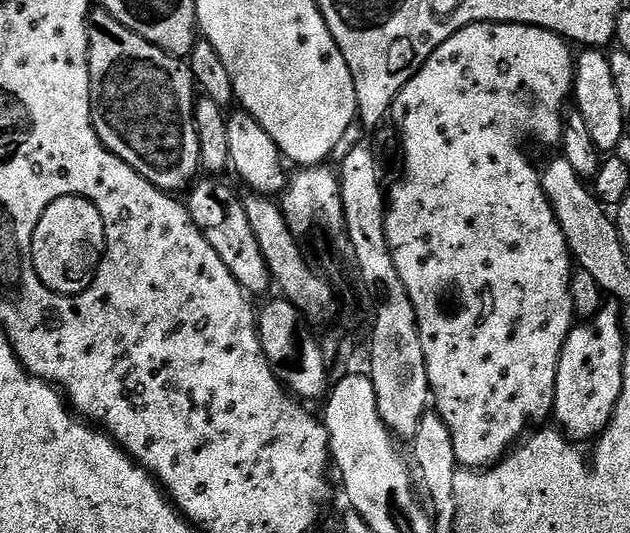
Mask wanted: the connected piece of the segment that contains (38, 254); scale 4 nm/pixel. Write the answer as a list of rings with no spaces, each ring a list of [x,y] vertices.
[[[61,195],[61,199],[45,207],[45,215],[37,219],[37,231],[32,232],[31,262],[36,271],[43,269],[63,269],[72,282],[97,279],[101,263],[105,263],[107,232],[101,211],[89,199],[77,195]]]

